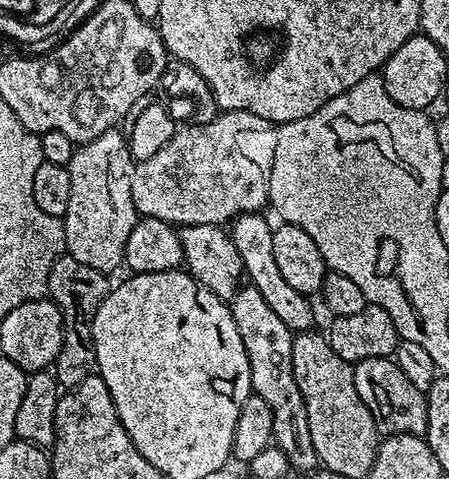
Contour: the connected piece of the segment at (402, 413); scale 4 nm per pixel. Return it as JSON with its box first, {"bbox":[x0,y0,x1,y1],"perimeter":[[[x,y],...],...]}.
{"bbox":[353,358,428,435],"perimeter":[[[375,358],[362,360],[353,365],[354,388],[358,388],[358,396],[362,396],[362,404],[370,408],[370,416],[374,416],[374,424],[381,435],[418,434],[426,432],[426,408],[428,400],[425,391],[414,388],[410,379],[398,368],[392,358]]]}

